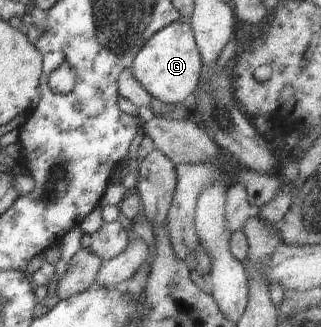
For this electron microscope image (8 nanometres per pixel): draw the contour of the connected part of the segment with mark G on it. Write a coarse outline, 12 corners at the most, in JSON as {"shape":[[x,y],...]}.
{"shape":[[189,23],[156,32],[130,72],[153,99],[183,104],[202,60]]}

